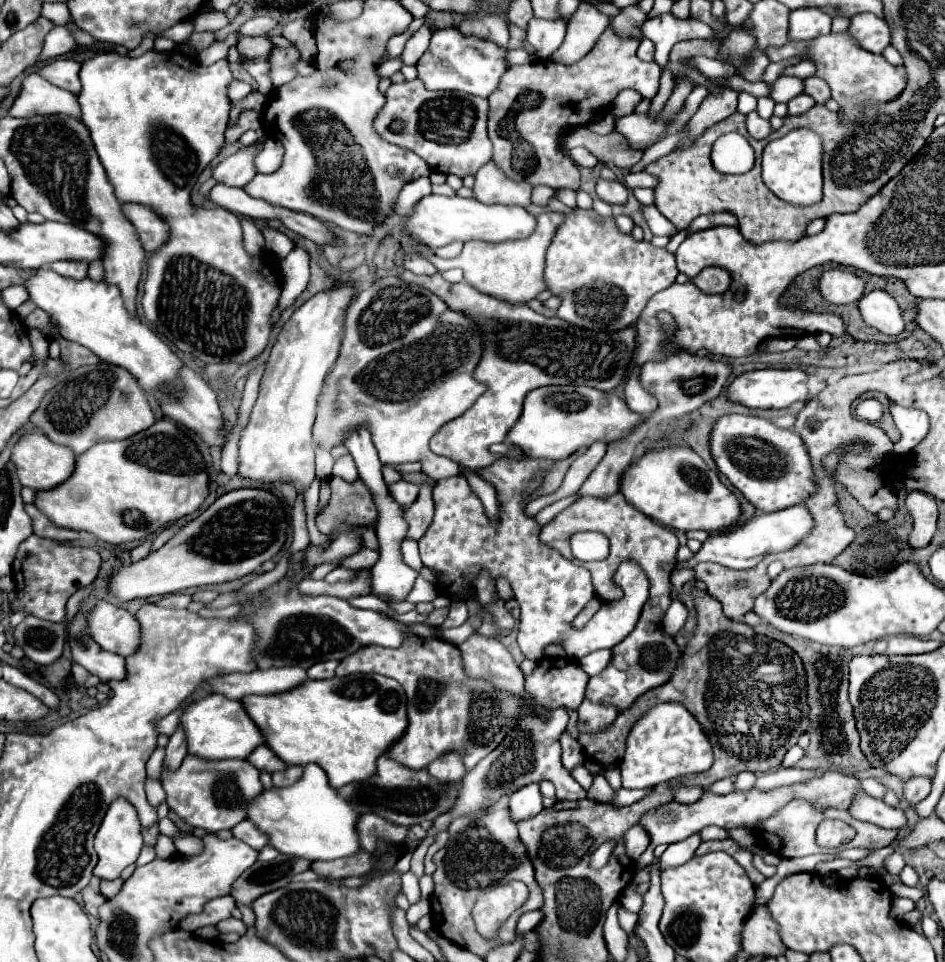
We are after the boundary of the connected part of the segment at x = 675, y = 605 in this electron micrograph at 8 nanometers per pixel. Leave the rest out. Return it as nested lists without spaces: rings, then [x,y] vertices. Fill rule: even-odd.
[[[674,600],[664,616],[664,630],[666,634],[676,634],[688,620],[688,608],[680,602],[680,600]]]

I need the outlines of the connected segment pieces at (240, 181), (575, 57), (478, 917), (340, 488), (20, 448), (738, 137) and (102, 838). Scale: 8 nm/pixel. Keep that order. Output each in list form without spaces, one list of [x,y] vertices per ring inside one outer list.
[[[256,142],[252,146],[246,146],[246,148],[240,148],[236,154],[228,156],[224,162],[220,162],[212,176],[220,182],[220,184],[226,184],[226,186],[246,186],[254,176],[256,176],[256,156],[262,152],[264,148],[264,142]]]
[[[582,2],[568,22],[564,42],[550,56],[550,60],[558,64],[576,64],[592,50],[608,22],[610,22],[608,16],[600,14],[592,4]]]
[[[508,882],[484,892],[472,910],[478,932],[492,938],[502,922],[514,910],[518,910],[526,902],[526,898],[528,890],[522,882]]]
[[[332,476],[328,484],[332,488],[330,502],[324,512],[316,516],[316,526],[322,534],[330,534],[340,522],[364,526],[370,524],[370,518],[376,518],[376,506],[372,502],[372,496],[360,480],[348,484],[342,478]]]
[[[30,430],[20,436],[20,440],[12,446],[12,464],[16,466],[16,474],[22,486],[28,486],[32,490],[50,490],[70,478],[72,466],[74,466],[74,454],[66,446],[50,442],[40,430]]]
[[[724,134],[714,142],[712,164],[722,174],[746,174],[754,166],[754,150],[742,134]]]
[[[118,798],[116,802],[112,802],[112,806],[108,808],[102,826],[94,838],[94,848],[98,852],[98,864],[94,866],[92,874],[98,876],[100,880],[116,880],[120,876],[120,872],[130,866],[142,848],[142,834],[140,834],[140,820],[136,816],[136,808],[124,800]]]

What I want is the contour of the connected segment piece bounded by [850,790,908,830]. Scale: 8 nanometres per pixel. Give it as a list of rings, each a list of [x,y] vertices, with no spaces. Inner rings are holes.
[[[864,790],[858,792],[856,802],[850,806],[850,814],[854,814],[860,820],[866,820],[870,824],[876,824],[880,828],[892,828],[892,830],[902,830],[908,826],[906,814],[902,808],[892,808],[884,804],[882,800],[870,798]]]

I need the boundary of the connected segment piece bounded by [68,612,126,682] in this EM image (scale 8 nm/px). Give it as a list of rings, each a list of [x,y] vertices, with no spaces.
[[[78,612],[68,624],[68,644],[76,664],[84,666],[90,674],[98,676],[102,682],[124,680],[126,664],[120,654],[104,652],[96,642],[92,642],[86,630],[86,612]]]

